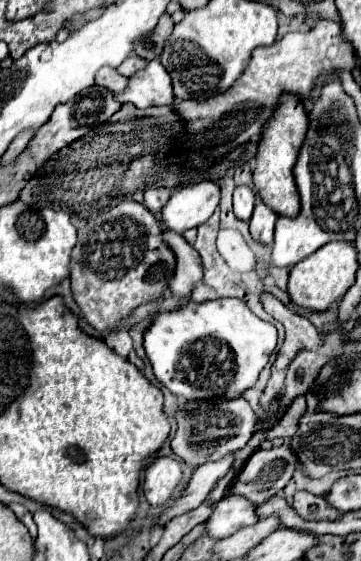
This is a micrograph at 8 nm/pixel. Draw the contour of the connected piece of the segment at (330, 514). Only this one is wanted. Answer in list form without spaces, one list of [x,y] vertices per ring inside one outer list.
[[[296,493],[292,507],[302,519],[308,521],[332,521],[332,519],[340,519],[342,515],[332,505],[328,505],[324,497],[312,493]]]

